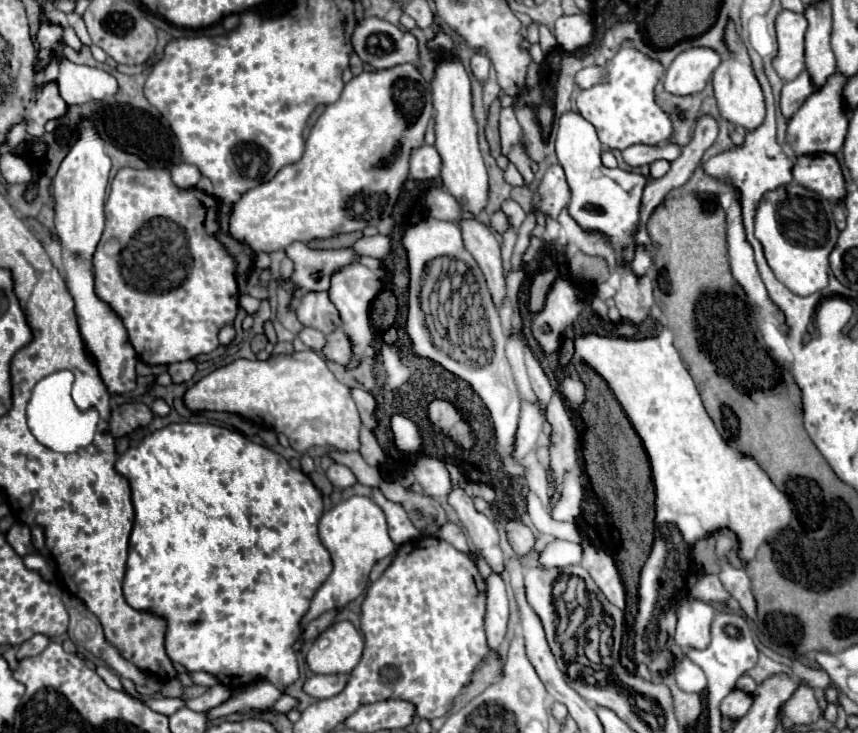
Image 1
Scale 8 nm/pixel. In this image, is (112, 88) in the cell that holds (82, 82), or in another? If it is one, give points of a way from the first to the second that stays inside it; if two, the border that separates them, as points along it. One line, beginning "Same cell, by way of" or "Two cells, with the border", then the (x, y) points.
Same cell, by way of (97, 84)

